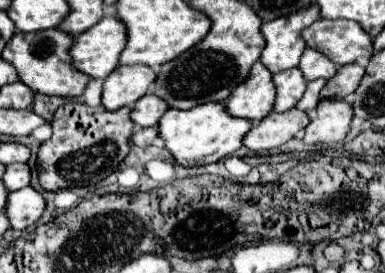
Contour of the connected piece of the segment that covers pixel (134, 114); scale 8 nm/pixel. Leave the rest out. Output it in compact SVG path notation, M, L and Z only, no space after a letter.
M146 94L134 104L134 108L130 112L130 118L136 126L142 126L142 128L158 126L158 120L166 110L168 110L168 106L166 106L164 100L160 100L158 96Z

